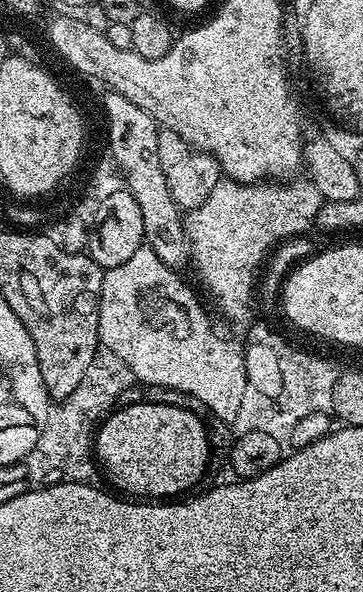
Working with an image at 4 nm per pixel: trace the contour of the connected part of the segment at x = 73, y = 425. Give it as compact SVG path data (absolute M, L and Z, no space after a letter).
M82 388L75 390L69 397L53 405L48 412L47 418L40 429L38 444L31 450L24 462L24 468L26 468L25 481L28 488L33 484L46 484L46 482L52 482L52 480L56 480L56 478L62 478L62 476L56 474L56 472L60 472L60 470L66 472L68 476L74 476L76 481L85 482L88 476L92 476L94 467L90 459L90 444L88 441L90 440L94 414L89 410L92 400L88 399L85 393L87 394L87 391Z

